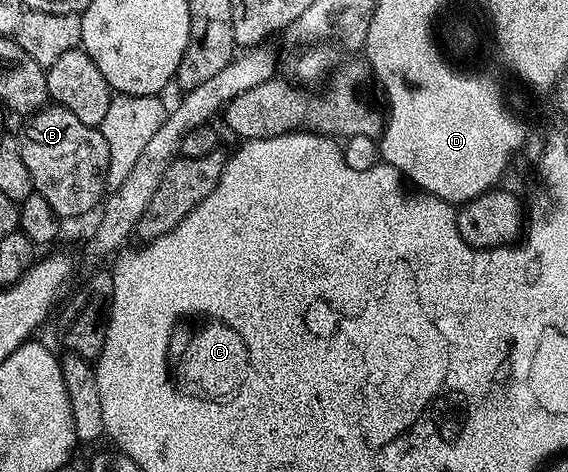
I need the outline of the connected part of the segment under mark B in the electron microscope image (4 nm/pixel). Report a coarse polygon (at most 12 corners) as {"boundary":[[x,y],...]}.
{"boundary":[[55,103],[20,141],[35,193],[61,219],[106,196],[101,130]]}

